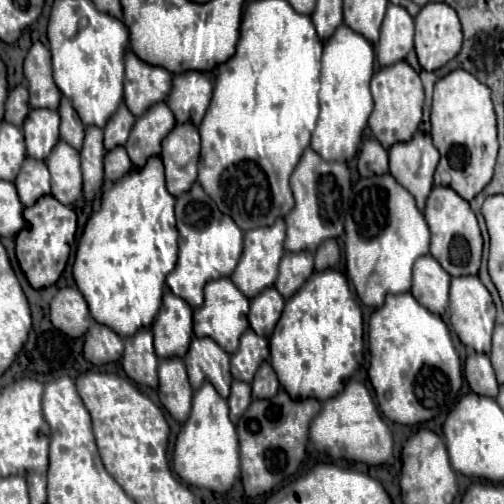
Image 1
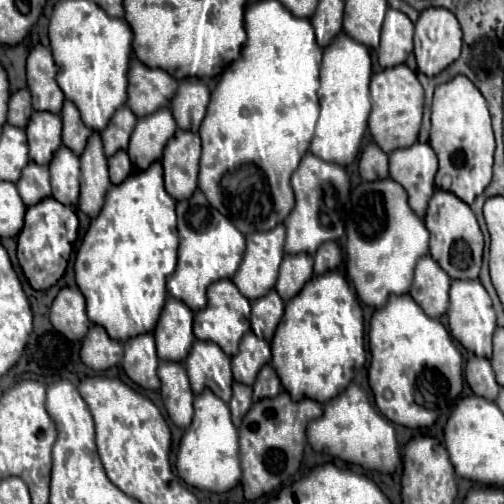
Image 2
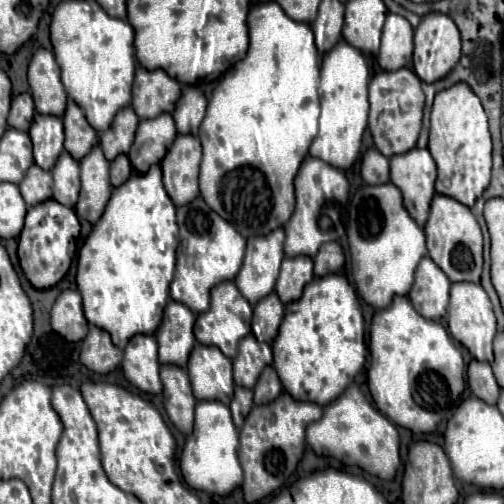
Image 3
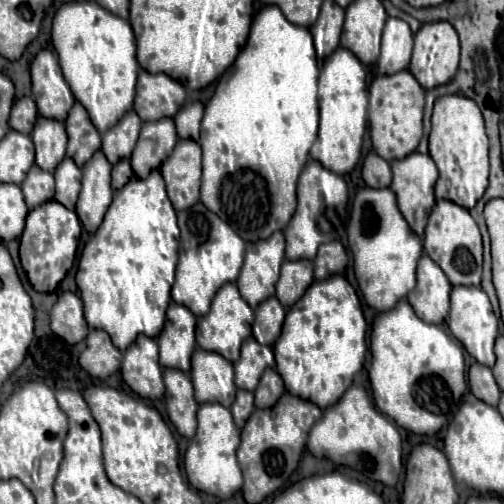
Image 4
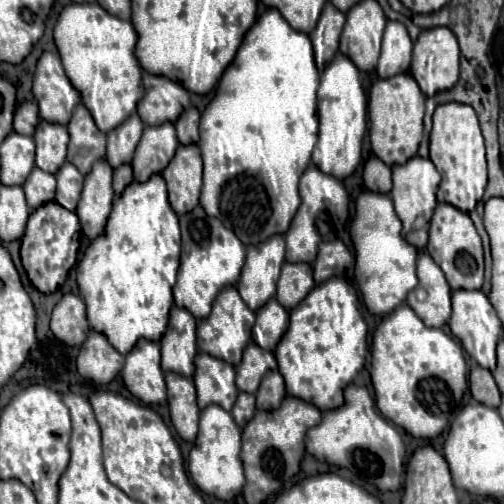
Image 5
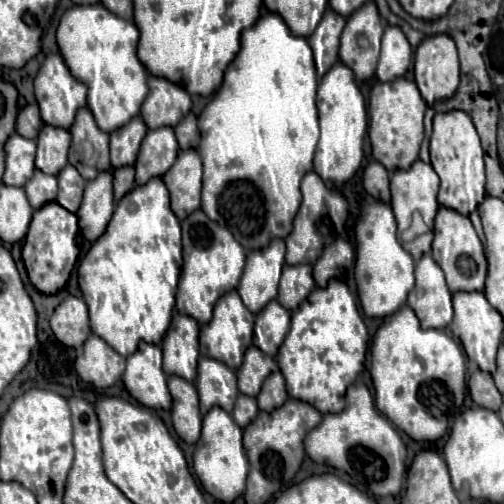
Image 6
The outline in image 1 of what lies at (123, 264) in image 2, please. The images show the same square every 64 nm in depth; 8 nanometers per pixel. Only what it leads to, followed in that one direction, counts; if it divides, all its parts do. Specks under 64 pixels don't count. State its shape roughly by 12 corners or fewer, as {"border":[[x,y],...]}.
{"border":[[158,156],[102,194],[74,280],[120,338],[150,328],[178,258]]}

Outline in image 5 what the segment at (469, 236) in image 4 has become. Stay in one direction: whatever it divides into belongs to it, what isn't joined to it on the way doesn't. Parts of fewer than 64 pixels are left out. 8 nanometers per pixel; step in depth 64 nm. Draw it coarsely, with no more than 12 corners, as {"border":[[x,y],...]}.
{"border":[[438,204],[428,254],[452,290],[480,290],[484,253],[468,214]]}

